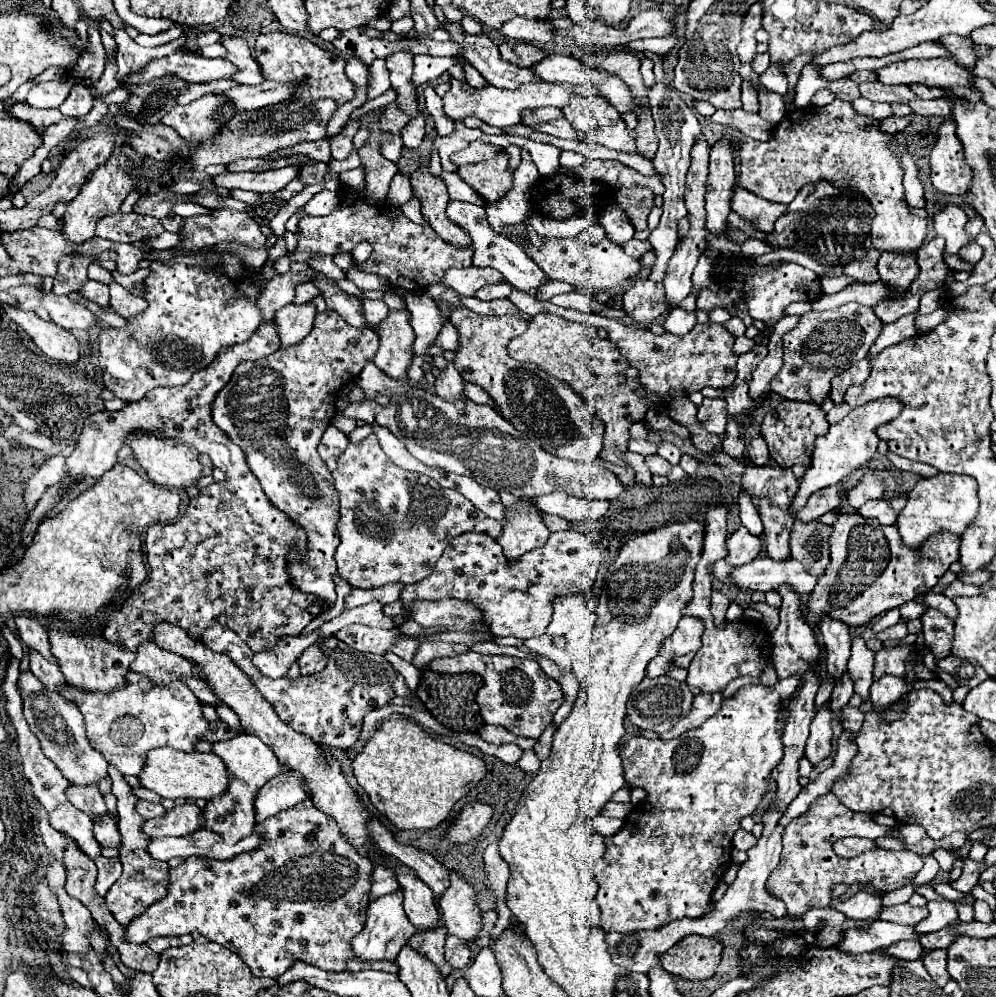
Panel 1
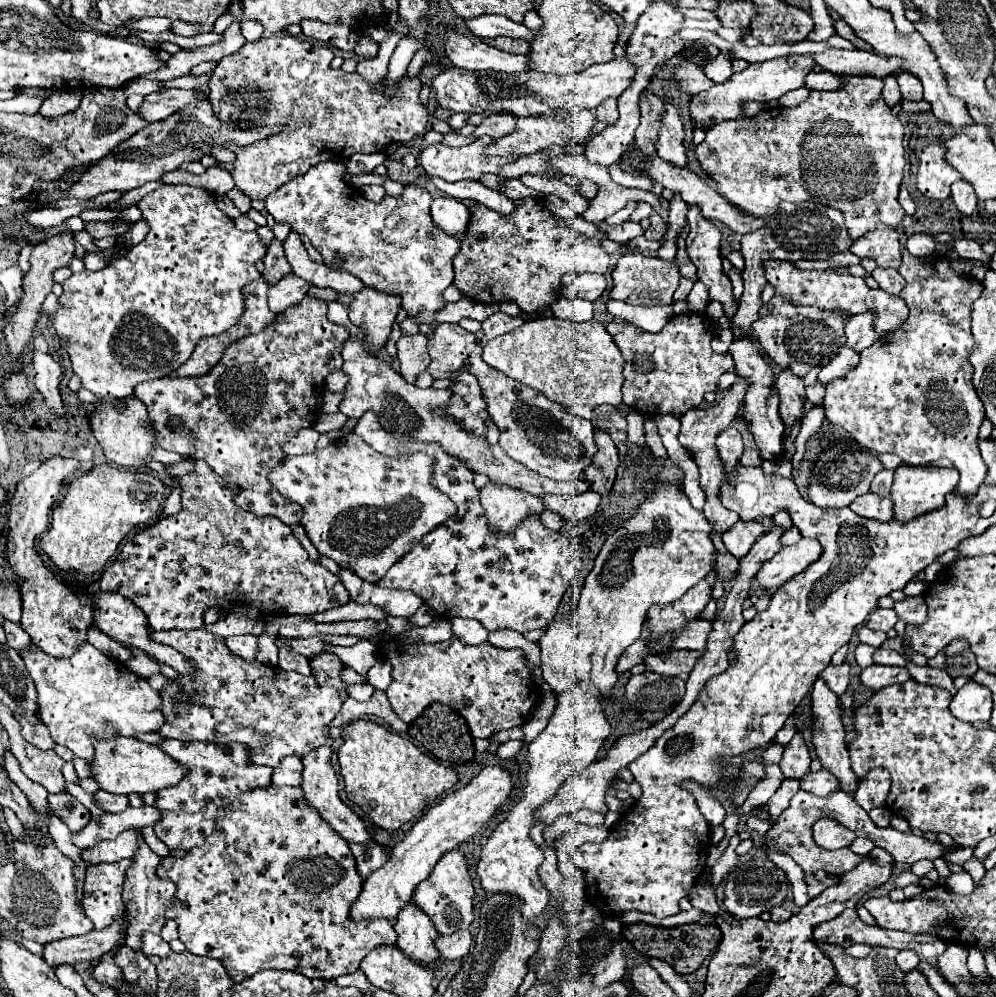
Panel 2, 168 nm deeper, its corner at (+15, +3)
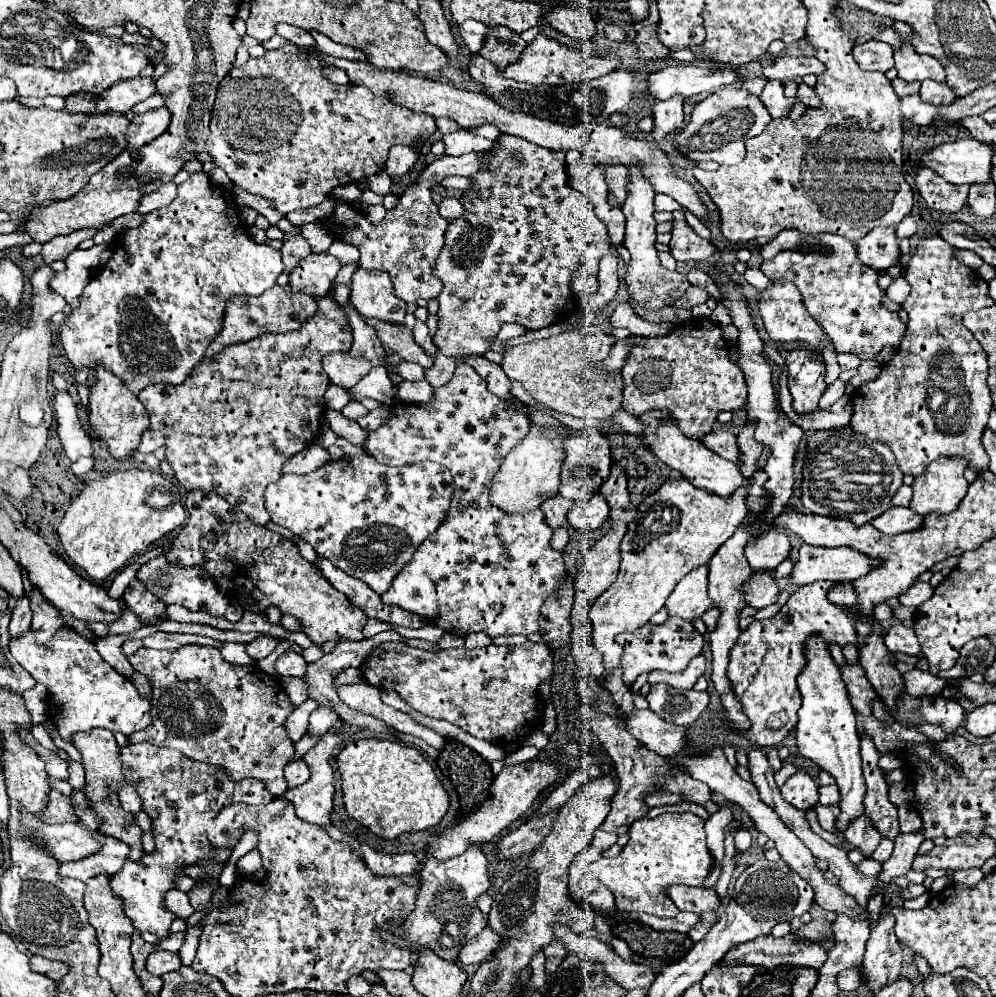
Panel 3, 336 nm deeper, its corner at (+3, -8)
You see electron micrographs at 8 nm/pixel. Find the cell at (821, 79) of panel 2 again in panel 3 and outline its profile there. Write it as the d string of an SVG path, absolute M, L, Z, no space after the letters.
M799 84L795 98L797 98L797 102L801 102L805 106L815 106L817 104L817 96L815 96L813 88L809 88L807 84Z

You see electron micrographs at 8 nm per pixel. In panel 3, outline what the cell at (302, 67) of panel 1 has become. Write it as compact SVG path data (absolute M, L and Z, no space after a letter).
M287 44L279 50L265 52L265 56L261 58L251 58L243 66L233 68L221 80L215 98L217 108L225 108L225 104L253 104L261 88L273 88L273 104L297 104L297 108L301 108L301 112L297 112L299 124L297 128L293 128L293 140L289 140L289 144L281 144L281 148L273 148L273 152L237 152L237 148L229 148L229 144L225 144L225 136L221 136L221 128L217 128L217 124L209 124L211 134L205 142L207 154L219 168L227 172L235 186L273 200L281 214L287 214L291 210L307 210L319 204L331 188L353 184L357 180L365 180L373 174L383 172L391 146L411 146L417 136L429 138L437 130L435 120L431 116L415 114L409 108L393 104L391 100L373 96L373 92L369 92L369 88L365 86L331 84L323 78L323 64L301 56L305 56L301 48L295 48L295 44Z

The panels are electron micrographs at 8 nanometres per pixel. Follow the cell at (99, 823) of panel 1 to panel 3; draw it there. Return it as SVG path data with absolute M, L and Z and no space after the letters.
M51 790L47 804L49 806L43 810L45 816L41 816L41 820L45 820L47 824L75 822L75 814L71 812L71 804L69 804L67 796L63 796L59 790Z

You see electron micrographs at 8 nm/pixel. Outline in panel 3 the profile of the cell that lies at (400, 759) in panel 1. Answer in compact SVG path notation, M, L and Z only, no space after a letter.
M353 740L335 760L347 814L379 838L393 840L403 832L435 826L449 808L447 792L417 748L393 740Z

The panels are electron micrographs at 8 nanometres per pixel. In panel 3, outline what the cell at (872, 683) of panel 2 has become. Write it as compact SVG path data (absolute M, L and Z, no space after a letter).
M919 668L903 674L903 680L905 680L905 686L907 686L907 694L911 694L915 698L939 696L945 688L957 686L957 680L939 678L939 676L933 676L931 672L925 672L925 670L919 670Z

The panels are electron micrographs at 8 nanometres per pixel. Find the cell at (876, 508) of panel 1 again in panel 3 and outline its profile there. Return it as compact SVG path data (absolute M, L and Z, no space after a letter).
M893 506L889 512L881 514L877 520L871 522L873 528L877 528L881 534L903 534L903 532L915 532L923 526L923 516L903 506Z

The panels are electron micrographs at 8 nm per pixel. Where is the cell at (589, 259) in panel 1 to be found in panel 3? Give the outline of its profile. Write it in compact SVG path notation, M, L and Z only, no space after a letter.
M501 134L497 138L497 144L489 150L489 158L481 160L479 170L473 176L469 176L469 180L471 180L473 188L465 190L463 196L461 196L461 204L463 204L465 212L463 212L461 218L449 220L449 228L445 232L445 246L441 248L439 258L433 264L433 276L437 276L443 282L443 290L439 294L439 312L437 312L439 328L433 336L433 342L437 344L437 348L445 356L455 356L455 358L459 358L459 356L461 358L463 356L483 356L491 348L495 336L499 334L499 328L505 322L517 322L517 324L525 326L527 330L539 330L539 328L545 328L545 326L551 326L551 324L565 322L567 318L561 318L561 316L568 317L576 310L576 303L574 299L571 299L571 276L573 276L573 270L579 266L579 260L583 260L591 268L591 272L597 272L601 256L613 252L613 246L609 244L607 228L595 216L593 202L585 194L573 190L567 184L567 164L565 164L565 152L563 150L549 150L549 148L543 148L543 146L529 144L527 140L523 140L519 136Z

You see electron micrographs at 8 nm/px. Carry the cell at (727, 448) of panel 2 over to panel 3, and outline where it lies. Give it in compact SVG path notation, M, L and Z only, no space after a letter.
M715 430L715 432L707 432L701 436L701 442L713 450L715 454L719 454L721 458L725 460L731 460L731 462L737 462L739 460L739 448L737 448L737 442L735 442L735 436L729 434L727 430Z

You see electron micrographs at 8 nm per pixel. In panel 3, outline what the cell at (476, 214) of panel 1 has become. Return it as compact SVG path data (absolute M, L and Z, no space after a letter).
M443 198L441 204L439 204L439 214L445 218L445 220L453 220L457 216L461 216L463 212L463 206L457 198Z

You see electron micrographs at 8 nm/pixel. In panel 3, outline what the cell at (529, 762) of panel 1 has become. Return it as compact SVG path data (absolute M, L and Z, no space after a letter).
M521 746L515 754L511 754L505 764L519 764L519 762L527 762L527 760L533 760L535 756L539 754L539 750L535 746Z

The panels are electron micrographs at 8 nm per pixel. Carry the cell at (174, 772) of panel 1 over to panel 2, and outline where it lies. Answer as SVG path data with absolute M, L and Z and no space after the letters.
M117 737L117 741L103 741L95 745L95 761L91 765L93 777L97 779L99 787L109 793L157 793L165 787L177 785L187 775L187 767L169 757L161 747L143 743L139 739Z

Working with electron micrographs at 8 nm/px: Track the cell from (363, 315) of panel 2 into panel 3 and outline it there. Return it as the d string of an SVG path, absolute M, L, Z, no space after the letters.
M357 268L351 278L351 304L365 318L403 322L407 304L393 296L391 276L383 270Z

